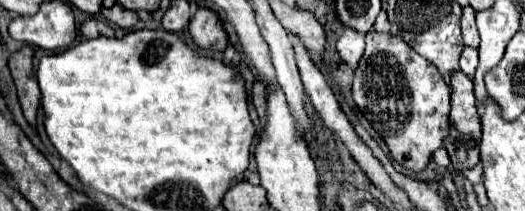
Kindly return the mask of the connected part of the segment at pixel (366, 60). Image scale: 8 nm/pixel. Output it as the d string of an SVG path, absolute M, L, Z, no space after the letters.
M371 30L365 42L367 46L355 70L351 96L363 116L385 140L391 158L403 168L421 172L427 168L433 152L443 146L449 132L451 90L439 76L439 70L397 36Z

